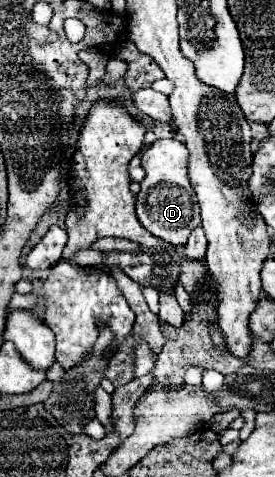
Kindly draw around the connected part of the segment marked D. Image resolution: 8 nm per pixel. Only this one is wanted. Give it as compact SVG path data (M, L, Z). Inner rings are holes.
M159 139L151 147L143 147L143 167L147 171L137 193L137 215L141 225L171 245L185 245L191 231L201 225L199 203L187 175L189 151L175 139Z

